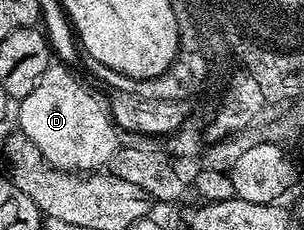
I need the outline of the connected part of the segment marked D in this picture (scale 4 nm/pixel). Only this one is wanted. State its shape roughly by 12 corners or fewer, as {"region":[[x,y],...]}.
{"region":[[69,65],[17,103],[50,166],[98,172],[120,130]]}

